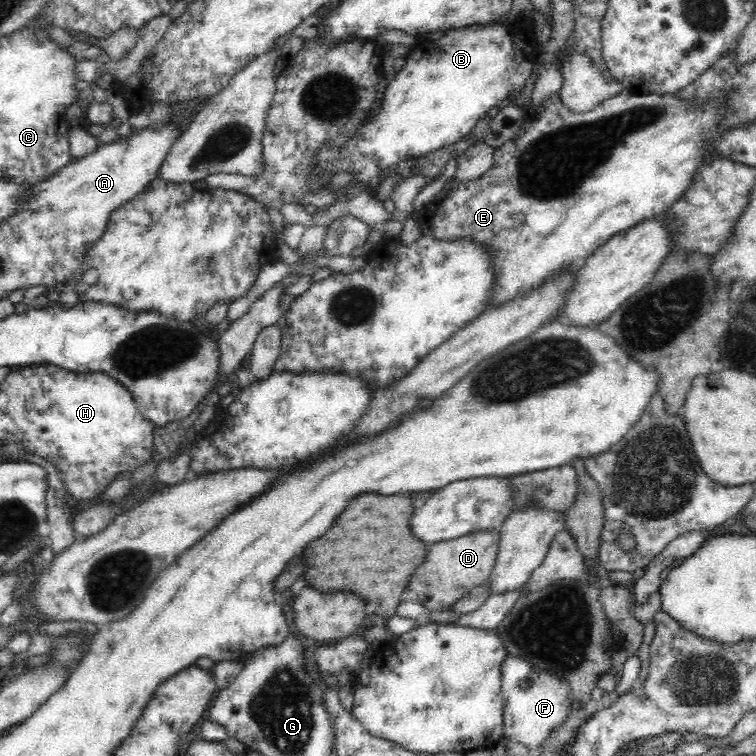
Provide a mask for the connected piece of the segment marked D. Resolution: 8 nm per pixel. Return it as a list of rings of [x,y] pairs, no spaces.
[[[497,530],[476,531],[474,534],[438,542],[430,548],[426,560],[411,576],[407,590],[412,591],[426,607],[426,611],[449,610],[460,599],[475,587],[489,579],[497,560],[500,545],[500,534]]]

